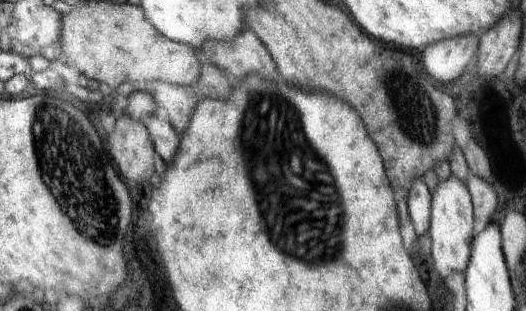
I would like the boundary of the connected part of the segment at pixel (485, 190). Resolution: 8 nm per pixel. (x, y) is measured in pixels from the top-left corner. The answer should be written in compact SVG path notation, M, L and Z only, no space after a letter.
M469 174L465 184L473 202L474 234L480 233L488 224L498 208L497 194L490 183L474 174Z

